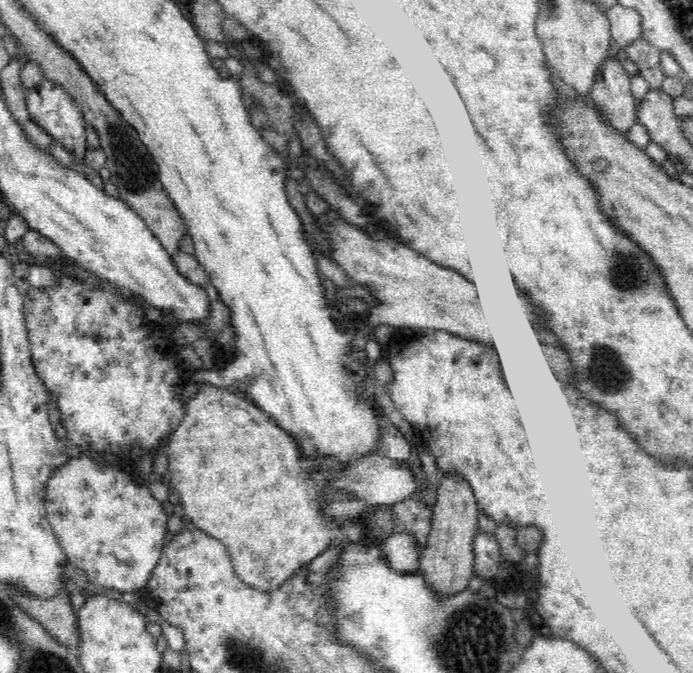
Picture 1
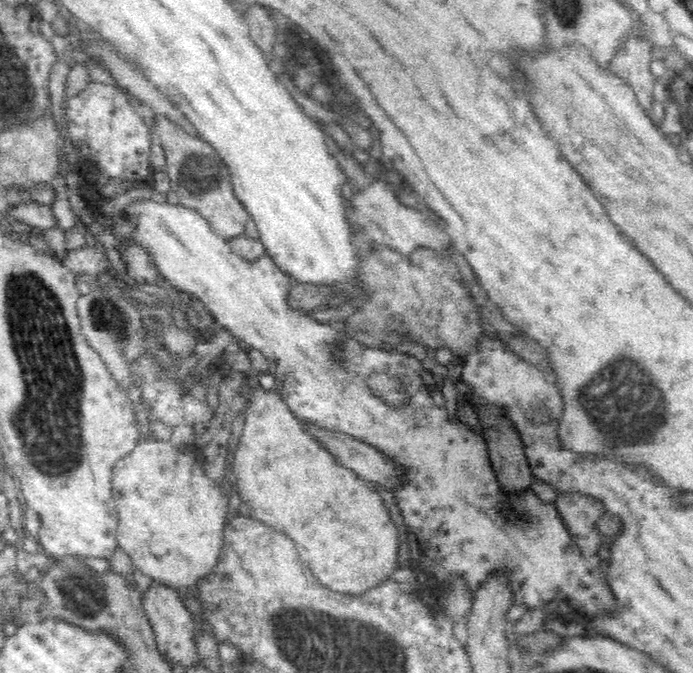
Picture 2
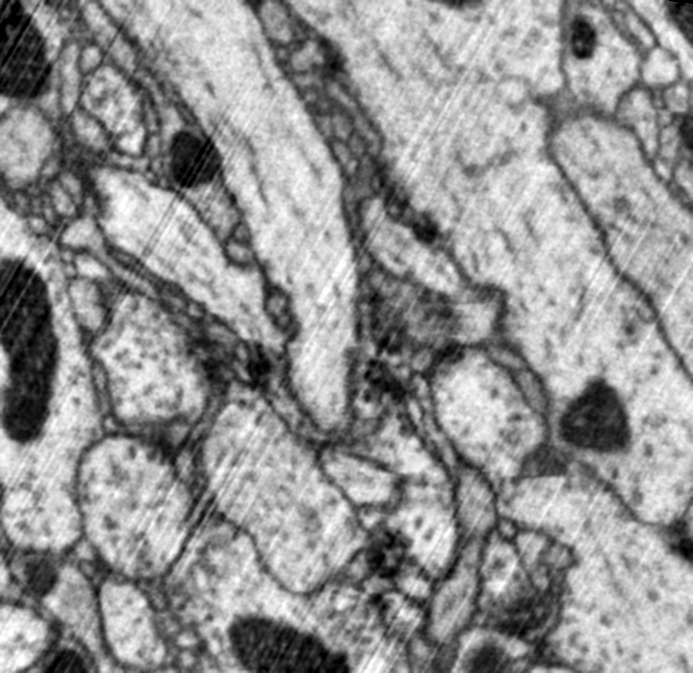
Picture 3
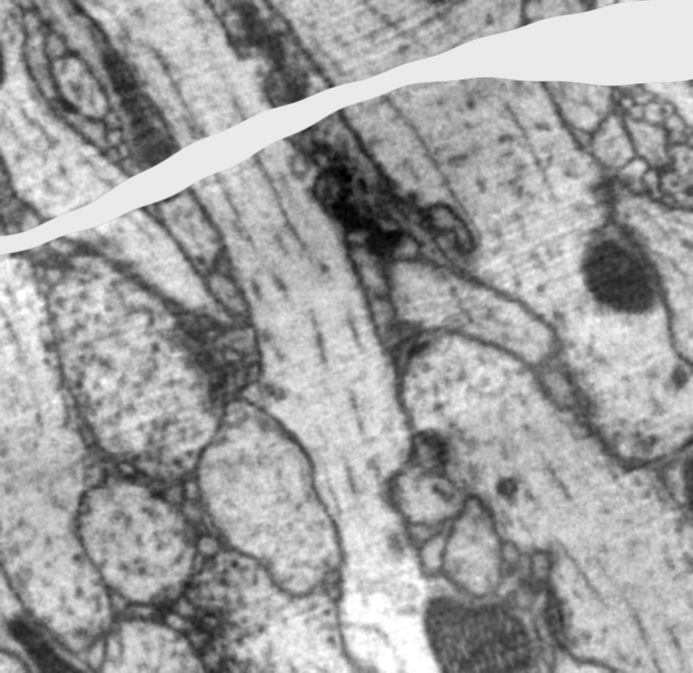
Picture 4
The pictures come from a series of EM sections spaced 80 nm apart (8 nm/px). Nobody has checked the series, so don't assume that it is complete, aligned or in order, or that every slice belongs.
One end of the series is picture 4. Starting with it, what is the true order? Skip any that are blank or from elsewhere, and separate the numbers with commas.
4, 1, 3, 2

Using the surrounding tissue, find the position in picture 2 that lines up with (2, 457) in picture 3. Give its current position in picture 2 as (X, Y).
(36, 486)

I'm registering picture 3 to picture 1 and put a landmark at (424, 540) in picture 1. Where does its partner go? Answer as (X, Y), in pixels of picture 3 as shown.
(442, 557)

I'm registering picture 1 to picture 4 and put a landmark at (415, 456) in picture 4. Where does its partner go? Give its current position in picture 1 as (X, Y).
(401, 446)

